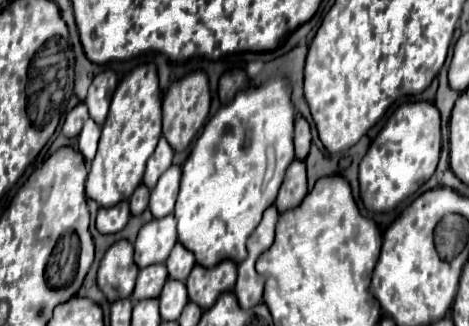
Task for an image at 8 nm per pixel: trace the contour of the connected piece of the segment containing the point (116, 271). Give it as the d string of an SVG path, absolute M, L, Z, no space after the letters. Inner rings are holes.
M121 239L115 245L111 245L109 251L105 253L99 265L97 283L105 297L109 299L109 303L115 303L119 299L131 297L137 273L139 267L133 261L133 245Z

